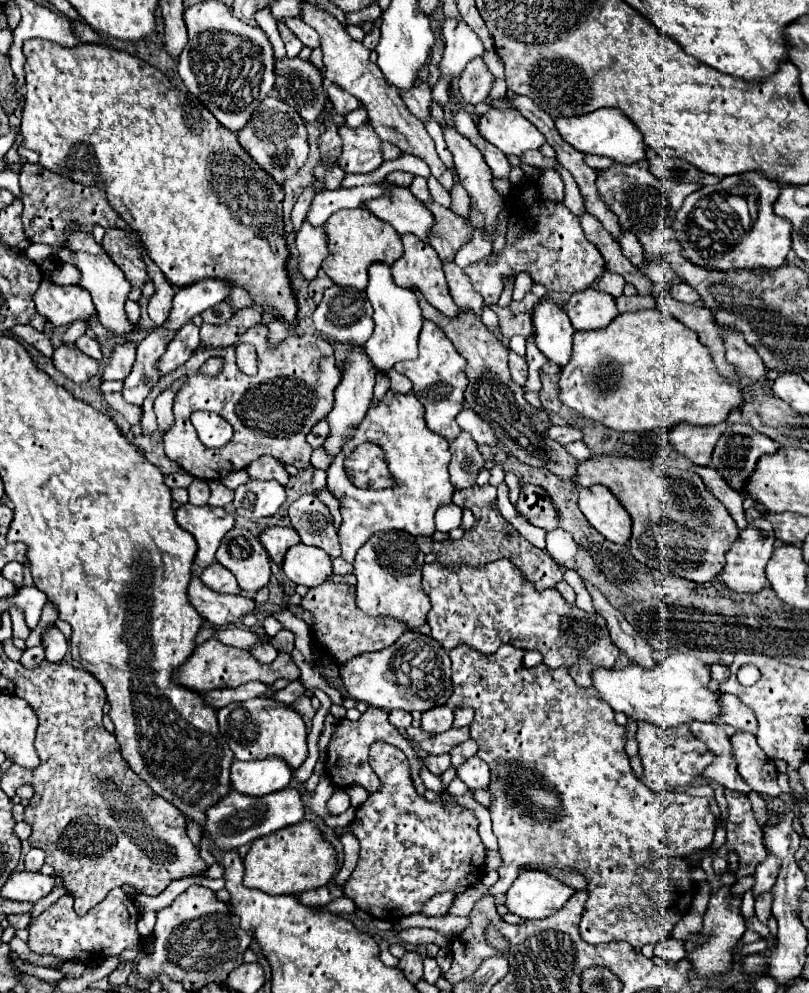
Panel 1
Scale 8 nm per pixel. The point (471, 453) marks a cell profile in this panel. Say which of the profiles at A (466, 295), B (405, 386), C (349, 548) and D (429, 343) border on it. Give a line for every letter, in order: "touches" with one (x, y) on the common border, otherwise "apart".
A: apart
B: apart
C: touches (449, 469)
D: touches (455, 437)

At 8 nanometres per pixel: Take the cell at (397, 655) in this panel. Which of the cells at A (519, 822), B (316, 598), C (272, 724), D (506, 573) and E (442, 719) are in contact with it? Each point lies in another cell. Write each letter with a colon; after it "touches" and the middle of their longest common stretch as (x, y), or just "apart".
A: touches (451, 675)
B: touches (374, 651)
C: apart
D: touches (438, 642)
E: touches (434, 707)

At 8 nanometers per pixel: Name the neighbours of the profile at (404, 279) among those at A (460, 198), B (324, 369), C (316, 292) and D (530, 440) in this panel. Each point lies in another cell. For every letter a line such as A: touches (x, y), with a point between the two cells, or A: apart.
A: apart
B: apart
C: apart
D: touches (435, 307)

